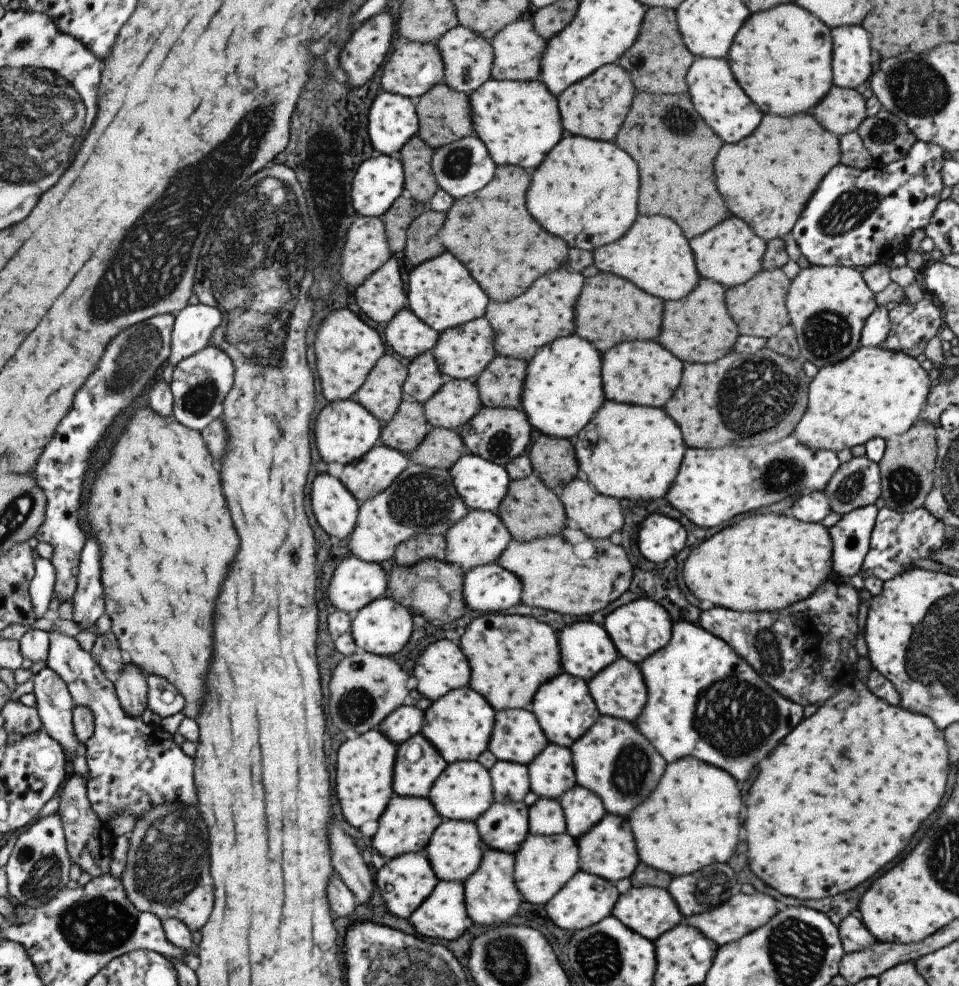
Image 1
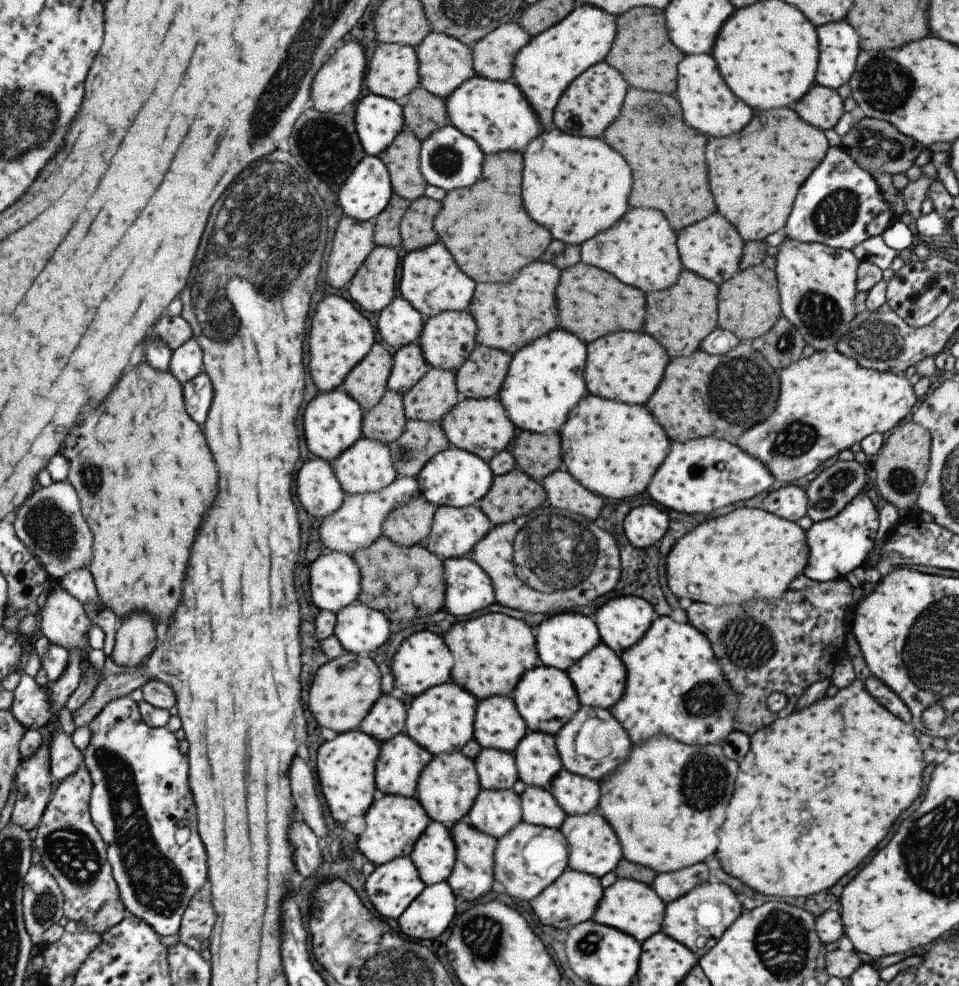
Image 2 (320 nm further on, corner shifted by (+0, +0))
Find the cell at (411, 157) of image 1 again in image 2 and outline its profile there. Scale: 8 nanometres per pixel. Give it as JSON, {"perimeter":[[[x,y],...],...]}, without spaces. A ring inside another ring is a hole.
{"perimeter":[[[404,128],[381,152],[393,193],[409,202],[423,196],[426,185],[419,170],[420,144],[417,136]]]}

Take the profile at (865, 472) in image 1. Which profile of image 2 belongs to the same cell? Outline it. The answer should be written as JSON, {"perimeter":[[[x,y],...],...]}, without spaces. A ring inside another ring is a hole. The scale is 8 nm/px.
{"perimeter":[[[850,457],[840,459],[839,461],[827,466],[821,470],[805,488],[805,496],[807,496],[807,512],[806,516],[811,519],[812,523],[817,523],[836,516],[857,496],[864,492],[868,486],[868,480],[865,469],[862,464],[858,464]]]}

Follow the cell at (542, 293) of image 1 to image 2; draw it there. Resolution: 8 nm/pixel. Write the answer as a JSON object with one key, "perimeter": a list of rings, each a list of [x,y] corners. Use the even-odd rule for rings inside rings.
{"perimeter":[[[531,262],[527,268],[519,270],[515,278],[510,278],[505,284],[477,284],[467,311],[468,314],[471,314],[477,328],[475,343],[513,355],[519,351],[519,348],[547,335],[547,332],[551,332],[553,328],[558,328],[555,288],[559,284],[559,274],[561,270],[552,263]]]}

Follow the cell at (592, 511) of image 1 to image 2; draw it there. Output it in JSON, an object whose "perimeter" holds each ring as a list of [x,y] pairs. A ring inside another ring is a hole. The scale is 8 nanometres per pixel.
{"perimeter":[[[555,470],[545,476],[541,483],[546,503],[551,507],[579,514],[587,520],[599,517],[605,499],[587,491],[565,470]]]}

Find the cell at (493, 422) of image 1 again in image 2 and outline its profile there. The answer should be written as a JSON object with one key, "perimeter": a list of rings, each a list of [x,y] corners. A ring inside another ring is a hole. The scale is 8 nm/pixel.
{"perimeter":[[[461,398],[439,424],[450,446],[469,452],[487,463],[497,452],[507,448],[515,429],[497,398]]]}

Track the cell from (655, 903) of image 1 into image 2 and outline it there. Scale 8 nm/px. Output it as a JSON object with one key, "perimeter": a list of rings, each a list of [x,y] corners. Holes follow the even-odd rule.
{"perimeter":[[[617,879],[611,887],[603,889],[592,921],[602,926],[615,928],[631,936],[636,942],[643,943],[649,936],[660,931],[664,910],[664,903],[652,887],[632,879]]]}

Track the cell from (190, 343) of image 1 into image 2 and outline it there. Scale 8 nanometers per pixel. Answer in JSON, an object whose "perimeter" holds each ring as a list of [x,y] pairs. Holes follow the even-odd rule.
{"perimeter":[[[191,338],[182,348],[172,355],[170,372],[180,382],[189,382],[198,376],[204,369],[203,348],[195,338]]]}

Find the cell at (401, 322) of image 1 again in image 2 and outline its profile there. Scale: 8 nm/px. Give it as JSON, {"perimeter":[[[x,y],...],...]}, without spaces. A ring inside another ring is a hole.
{"perimeter":[[[397,296],[377,314],[375,328],[385,344],[391,348],[402,348],[418,342],[424,321],[407,300]]]}

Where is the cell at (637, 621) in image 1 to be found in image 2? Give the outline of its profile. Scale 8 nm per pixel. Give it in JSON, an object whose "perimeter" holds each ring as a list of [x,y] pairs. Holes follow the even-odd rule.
{"perimeter":[[[628,595],[609,598],[593,616],[601,643],[617,657],[641,640],[655,618],[649,602]]]}

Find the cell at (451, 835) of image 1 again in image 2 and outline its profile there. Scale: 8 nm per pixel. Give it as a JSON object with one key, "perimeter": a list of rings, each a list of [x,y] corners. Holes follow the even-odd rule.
{"perimeter":[[[430,821],[408,858],[425,885],[444,882],[455,866],[455,842],[446,825]]]}

